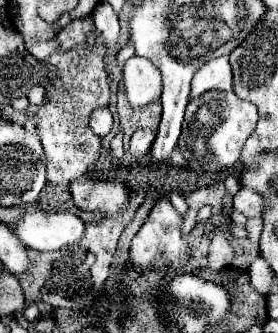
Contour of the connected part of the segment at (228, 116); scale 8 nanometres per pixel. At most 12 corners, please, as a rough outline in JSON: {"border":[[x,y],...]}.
{"border":[[233,91],[187,105],[179,149],[195,171],[225,171],[255,131]]}

